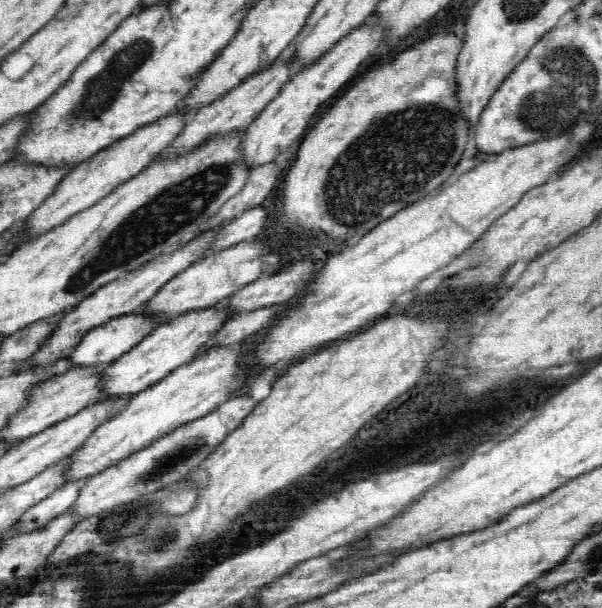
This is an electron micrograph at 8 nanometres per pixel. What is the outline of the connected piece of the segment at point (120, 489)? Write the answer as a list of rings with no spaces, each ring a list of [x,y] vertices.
[[[243,390],[217,406],[210,414],[179,426],[127,459],[90,477],[80,488],[80,496],[70,508],[74,519],[81,521],[106,509],[140,499],[152,491],[163,492],[170,485],[178,484],[188,476],[192,468],[200,465],[209,456],[211,450],[216,448],[230,432],[242,424],[257,403],[248,392]]]

